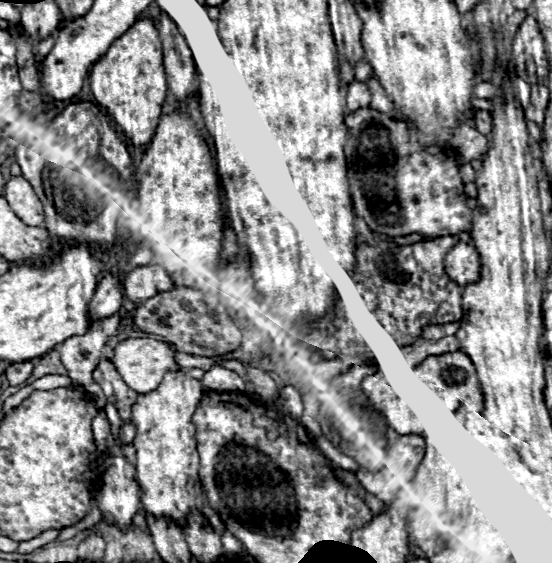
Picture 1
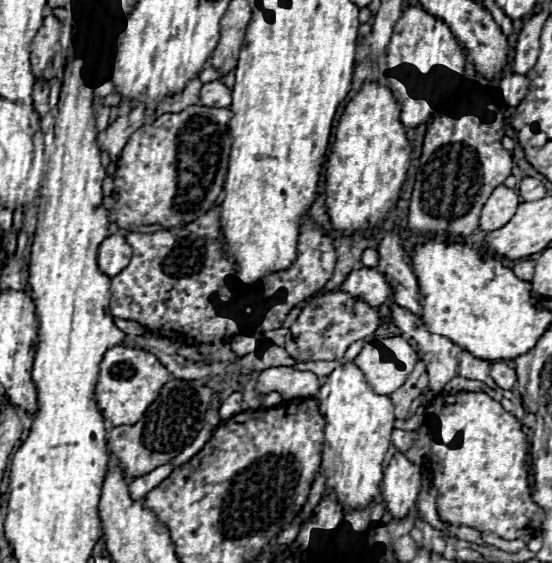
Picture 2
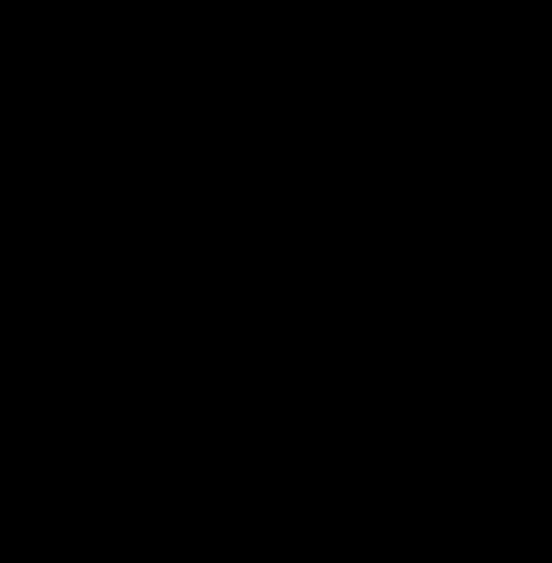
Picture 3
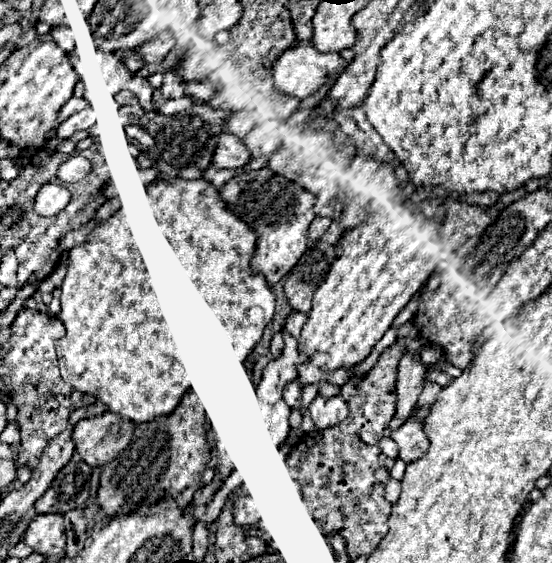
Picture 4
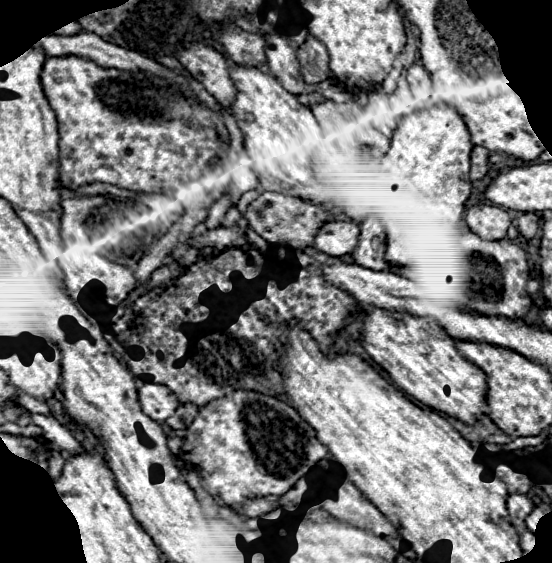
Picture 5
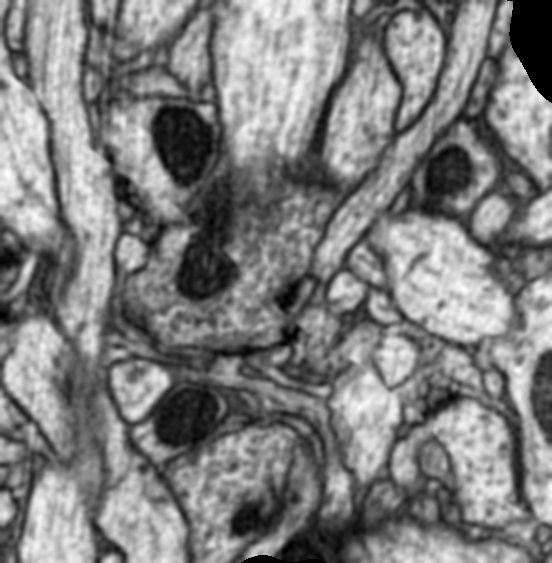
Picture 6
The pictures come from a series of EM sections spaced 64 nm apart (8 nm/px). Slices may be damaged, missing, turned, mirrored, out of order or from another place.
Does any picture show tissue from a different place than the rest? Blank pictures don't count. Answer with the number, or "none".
4

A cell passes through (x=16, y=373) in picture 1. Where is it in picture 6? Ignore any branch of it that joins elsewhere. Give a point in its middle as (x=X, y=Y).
(x=494, y=382)

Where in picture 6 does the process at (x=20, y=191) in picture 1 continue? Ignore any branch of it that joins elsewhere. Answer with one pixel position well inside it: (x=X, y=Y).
(x=491, y=217)

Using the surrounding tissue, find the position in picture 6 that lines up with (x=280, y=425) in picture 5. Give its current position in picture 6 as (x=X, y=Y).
(x=197, y=151)

